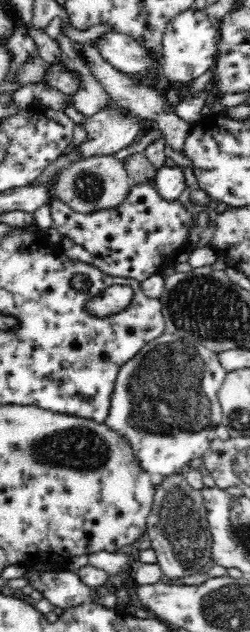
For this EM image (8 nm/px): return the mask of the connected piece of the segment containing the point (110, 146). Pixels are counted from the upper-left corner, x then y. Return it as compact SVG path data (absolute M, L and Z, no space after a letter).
M64 99L62 112L72 121L83 124L87 140L80 145L83 156L112 155L130 146L136 135L144 131L144 118L130 110L110 105L92 117L81 117L73 102Z

